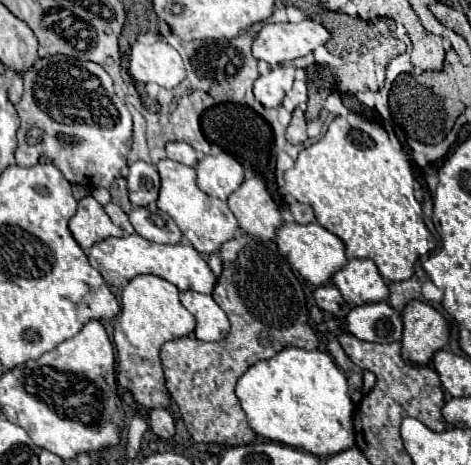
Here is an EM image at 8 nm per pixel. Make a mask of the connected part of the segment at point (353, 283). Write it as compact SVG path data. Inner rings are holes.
M349 260L331 278L349 306L361 306L367 302L387 300L389 290L383 282L373 260Z

